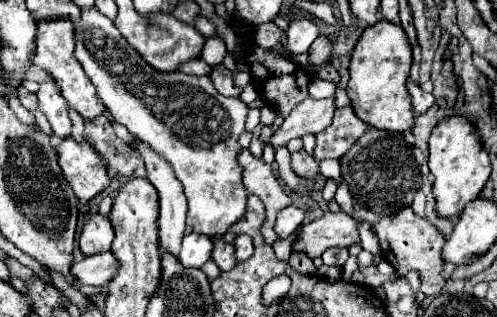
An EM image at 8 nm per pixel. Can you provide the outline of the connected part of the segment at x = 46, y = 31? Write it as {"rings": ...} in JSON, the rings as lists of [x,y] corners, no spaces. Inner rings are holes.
{"rings":[[[58,16],[54,20],[40,20],[38,22],[38,34],[36,34],[36,52],[32,54],[30,62],[42,70],[46,70],[56,84],[60,86],[62,96],[68,100],[68,104],[84,118],[92,120],[104,112],[102,100],[96,96],[94,84],[84,76],[84,70],[80,64],[76,64],[76,58],[72,56],[72,22],[68,22],[64,16]]]}

